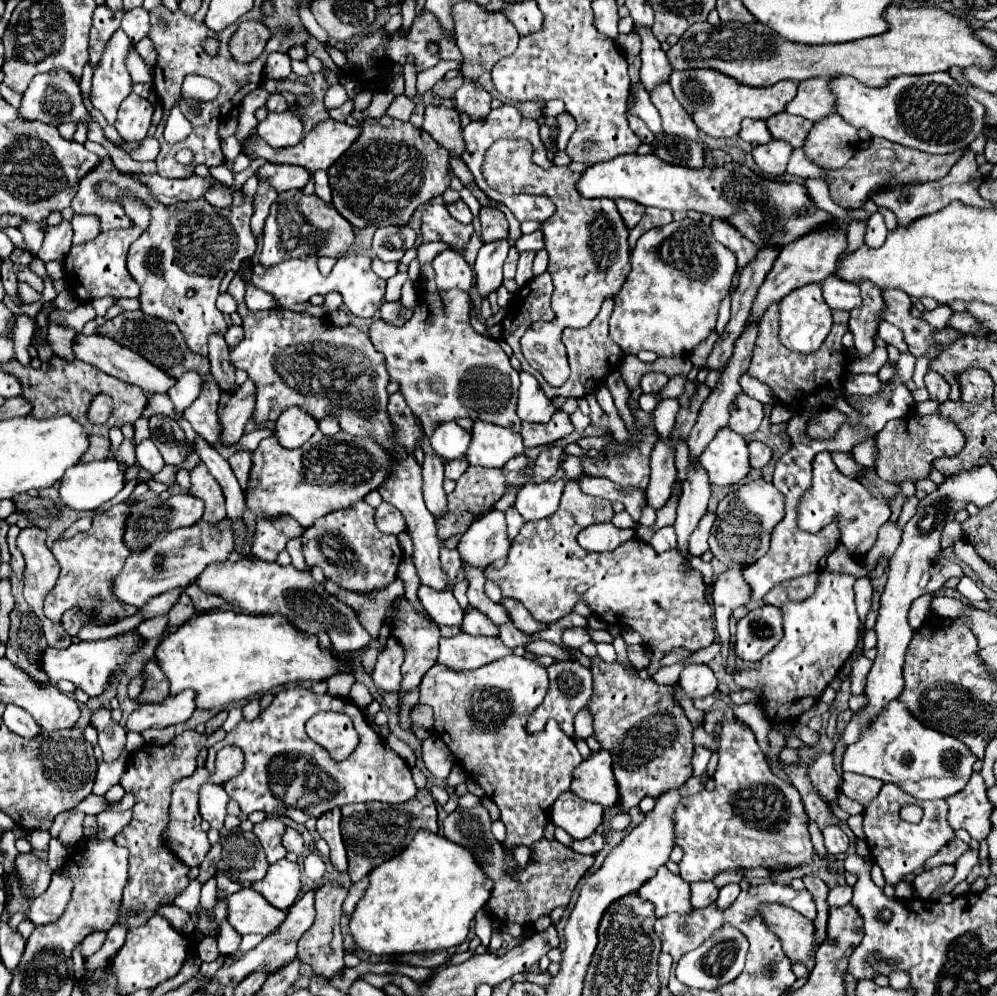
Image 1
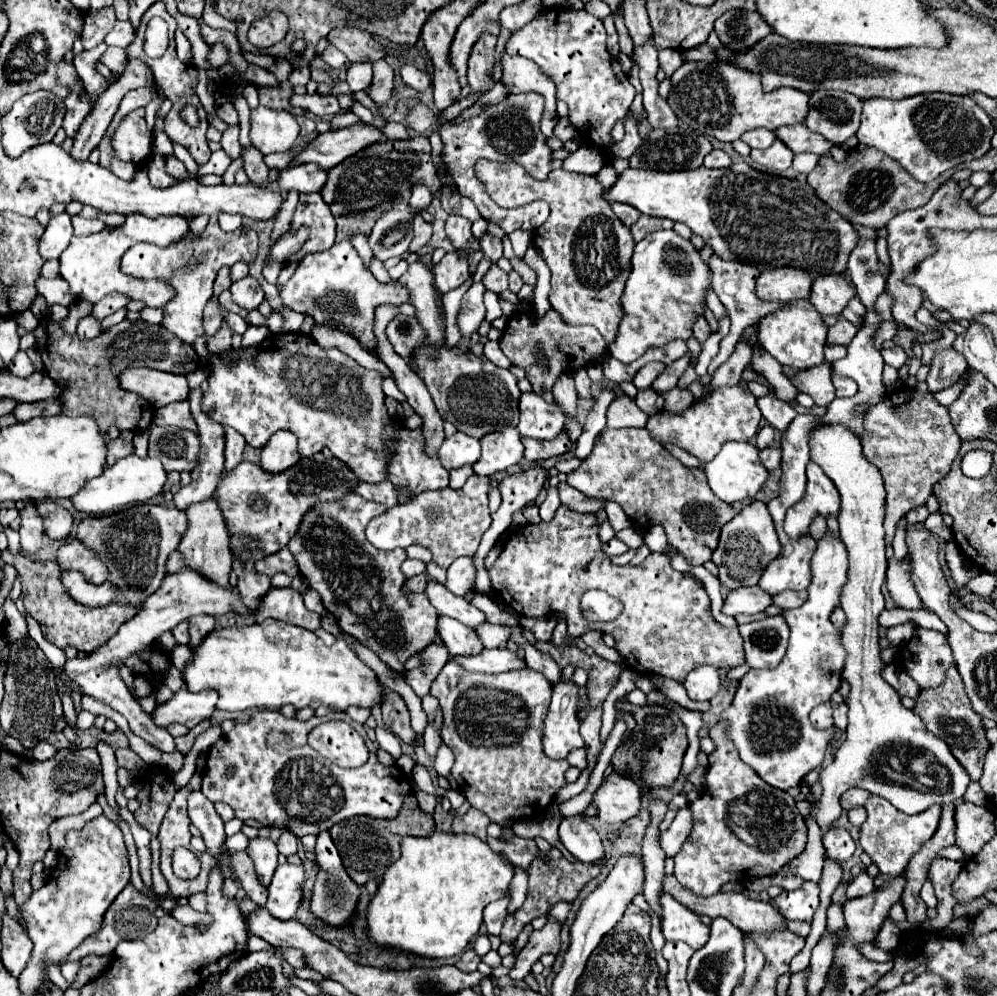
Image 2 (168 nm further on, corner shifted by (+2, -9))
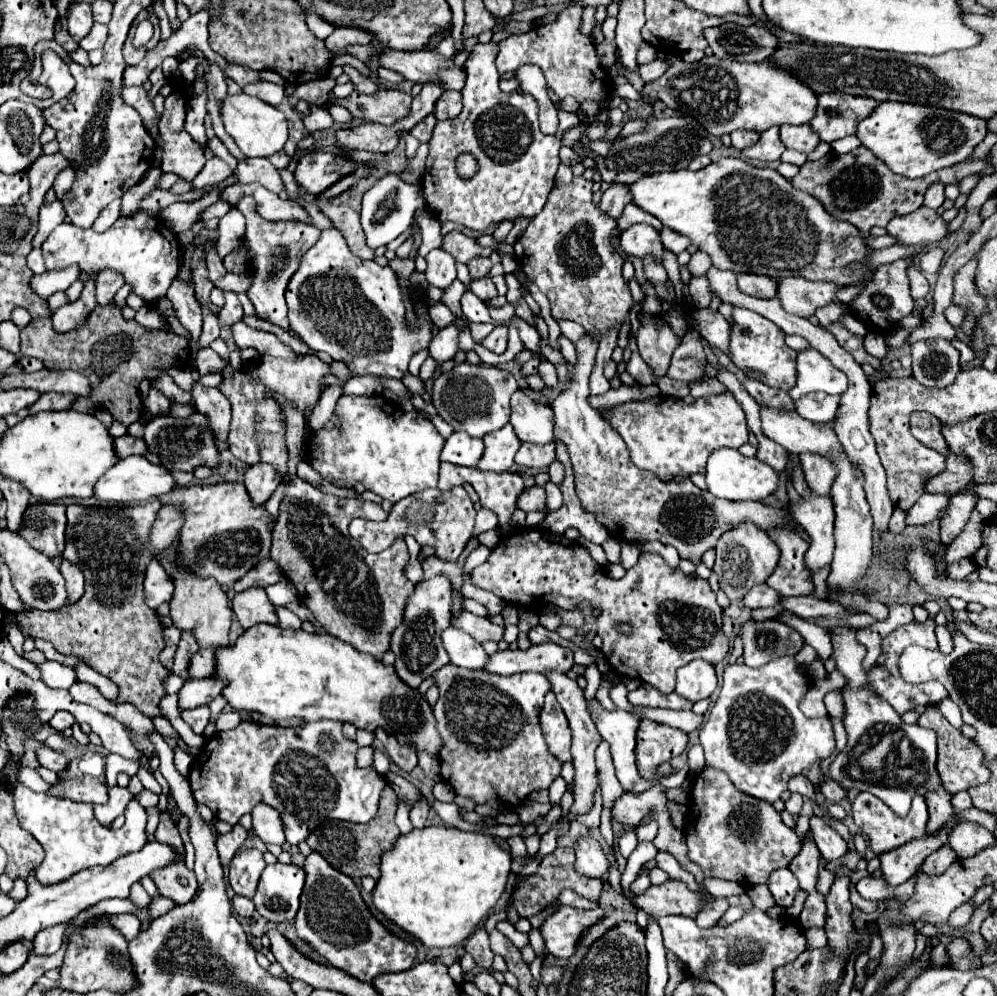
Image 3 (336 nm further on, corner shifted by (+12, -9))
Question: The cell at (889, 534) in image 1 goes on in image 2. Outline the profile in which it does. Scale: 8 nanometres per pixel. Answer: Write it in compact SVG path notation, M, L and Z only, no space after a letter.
M908 386L888 394L886 402L874 406L866 416L866 434L862 440L864 456L880 470L886 486L886 546L892 546L898 520L908 510L926 504L932 486L950 472L952 462L958 456L961 440L955 431L950 431L948 417L948 408L932 400L930 392L920 396Z

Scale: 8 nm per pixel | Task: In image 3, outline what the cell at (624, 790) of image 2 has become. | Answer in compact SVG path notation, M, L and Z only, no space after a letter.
M654 784L652 788L648 788L642 794L632 794L626 792L622 798L616 800L614 808L612 808L612 816L626 824L626 826L640 826L644 818L658 822L660 826L666 826L666 820L670 820L670 812L668 812L668 796L666 796L666 788L662 784Z

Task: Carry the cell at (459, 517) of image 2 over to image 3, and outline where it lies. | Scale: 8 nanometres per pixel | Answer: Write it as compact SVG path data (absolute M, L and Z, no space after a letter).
M456 486L448 492L442 492L438 488L428 488L424 492L412 494L408 498L402 498L400 502L396 502L388 520L384 520L384 522L352 520L350 536L356 542L360 542L360 546L364 550L382 552L388 546L392 546L396 536L410 534L416 538L416 542L420 546L434 546L438 558L454 562L462 554L466 542L472 536L474 518L476 518L476 508L474 508L468 492L462 486Z

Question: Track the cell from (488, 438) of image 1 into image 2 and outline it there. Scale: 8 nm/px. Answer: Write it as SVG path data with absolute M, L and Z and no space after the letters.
M506 428L502 432L492 432L480 438L482 456L472 466L478 476L494 476L514 464L524 456L524 446L516 428Z

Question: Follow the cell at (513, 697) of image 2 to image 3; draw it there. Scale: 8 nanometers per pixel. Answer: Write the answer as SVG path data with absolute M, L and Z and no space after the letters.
M448 664L440 668L434 678L440 688L434 716L438 720L440 736L444 738L444 748L440 750L442 778L454 788L456 794L474 798L476 804L498 800L508 806L518 806L518 802L522 802L530 792L548 788L560 776L562 762L550 754L540 730L540 708L546 692L550 690L550 682L544 674L528 672L496 676L486 670L466 670Z

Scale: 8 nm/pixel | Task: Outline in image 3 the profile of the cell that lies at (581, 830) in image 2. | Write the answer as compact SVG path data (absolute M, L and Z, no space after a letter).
M584 836L574 844L574 850L576 850L574 870L580 876L604 880L604 876L608 872L608 858L606 858L602 846L598 844L598 840L594 840L592 836Z

